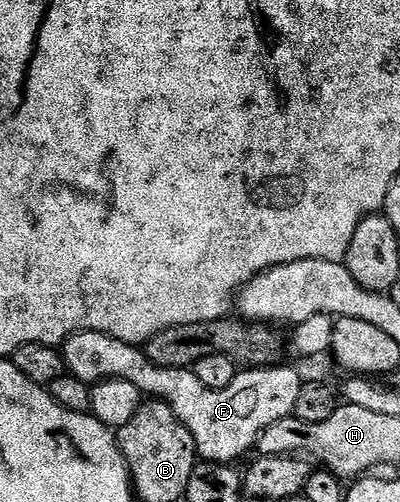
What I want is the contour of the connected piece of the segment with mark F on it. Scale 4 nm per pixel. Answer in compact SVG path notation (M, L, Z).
M77 331L70 336L60 347L62 359L66 363L69 375L91 385L101 383L103 379L123 379L132 381L136 389L140 389L143 396L162 399L174 410L174 416L192 433L196 441L199 460L208 463L237 464L241 455L246 455L255 450L262 431L268 429L282 418L293 416L296 409L296 397L300 397L300 389L304 382L290 367L274 367L271 371L263 369L242 369L237 377L228 385L228 389L208 389L203 385L200 377L196 377L193 369L181 367L180 369L168 369L155 363L151 363L145 350L141 346L125 343L116 337L108 337L104 333L92 333L91 331Z

